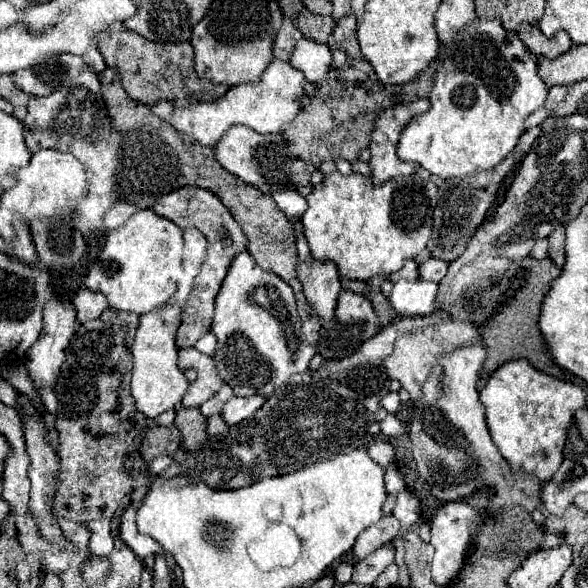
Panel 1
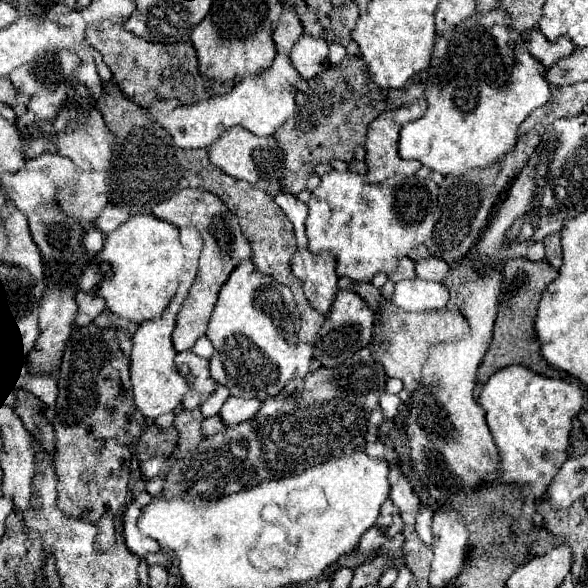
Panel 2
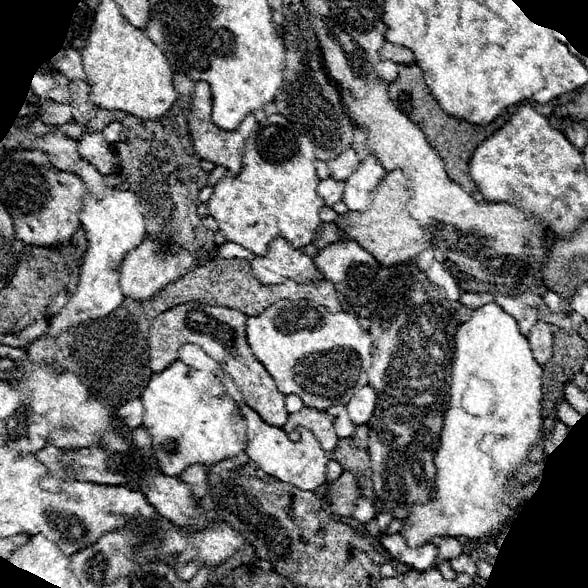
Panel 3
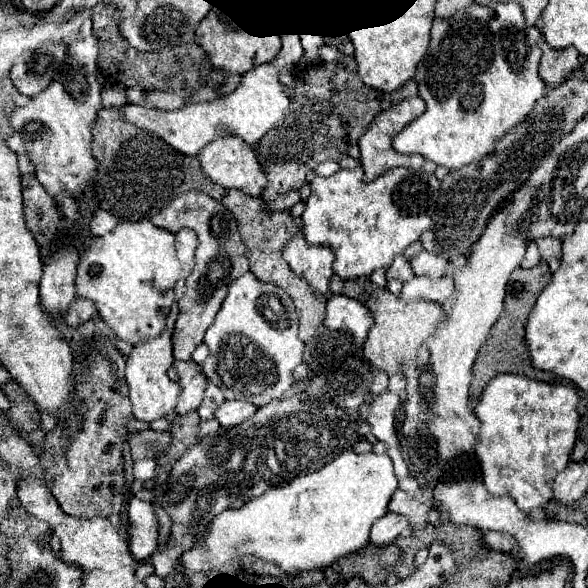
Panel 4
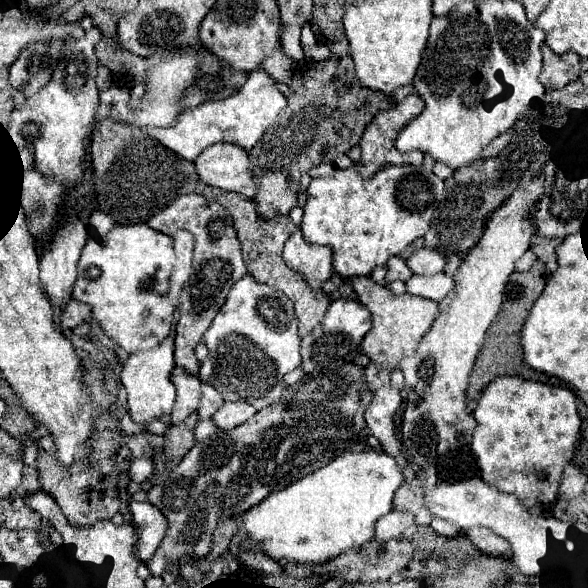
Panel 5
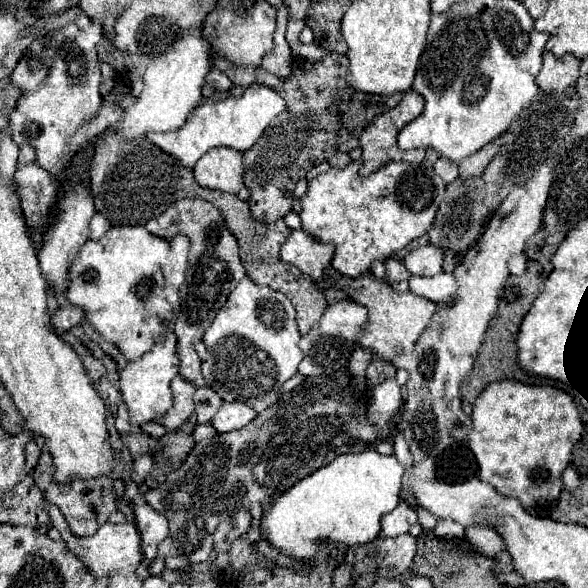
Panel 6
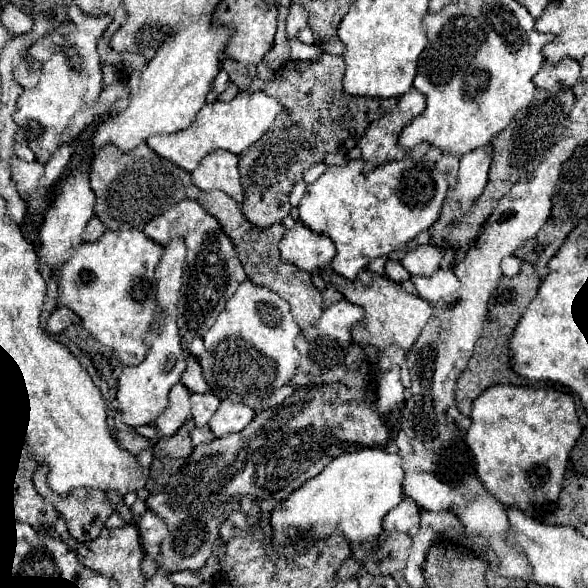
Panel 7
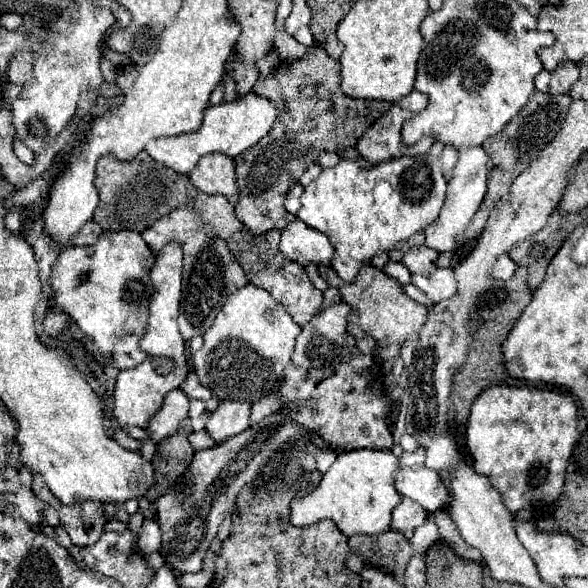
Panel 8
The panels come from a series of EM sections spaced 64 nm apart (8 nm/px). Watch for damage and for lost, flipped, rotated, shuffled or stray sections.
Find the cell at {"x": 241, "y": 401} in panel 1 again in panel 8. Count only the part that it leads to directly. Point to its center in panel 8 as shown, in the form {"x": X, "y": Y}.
{"x": 232, "y": 418}

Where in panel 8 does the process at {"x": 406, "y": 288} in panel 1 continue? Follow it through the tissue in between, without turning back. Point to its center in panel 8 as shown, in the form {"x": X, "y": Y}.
{"x": 441, "y": 285}

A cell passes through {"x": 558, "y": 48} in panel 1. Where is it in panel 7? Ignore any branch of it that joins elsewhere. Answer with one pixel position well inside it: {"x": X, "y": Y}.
{"x": 554, "y": 79}

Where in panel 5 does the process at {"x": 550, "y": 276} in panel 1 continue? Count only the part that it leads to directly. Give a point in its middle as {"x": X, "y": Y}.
{"x": 501, "y": 356}

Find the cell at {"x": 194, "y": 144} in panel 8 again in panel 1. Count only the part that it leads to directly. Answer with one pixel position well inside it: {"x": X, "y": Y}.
{"x": 266, "y": 106}

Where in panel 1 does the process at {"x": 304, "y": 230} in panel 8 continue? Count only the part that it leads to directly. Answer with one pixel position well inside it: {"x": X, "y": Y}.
{"x": 321, "y": 281}

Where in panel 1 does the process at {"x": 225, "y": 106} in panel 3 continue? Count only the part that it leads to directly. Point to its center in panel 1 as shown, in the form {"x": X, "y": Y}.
{"x": 483, "y": 88}

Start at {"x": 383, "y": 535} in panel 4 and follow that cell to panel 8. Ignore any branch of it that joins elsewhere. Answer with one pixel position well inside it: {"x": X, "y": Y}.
{"x": 409, "y": 514}

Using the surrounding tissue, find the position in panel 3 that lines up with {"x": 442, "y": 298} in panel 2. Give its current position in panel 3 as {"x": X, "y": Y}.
{"x": 377, "y": 171}

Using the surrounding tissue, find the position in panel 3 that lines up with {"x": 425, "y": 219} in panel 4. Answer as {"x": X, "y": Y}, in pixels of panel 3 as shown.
{"x": 301, "y": 143}

